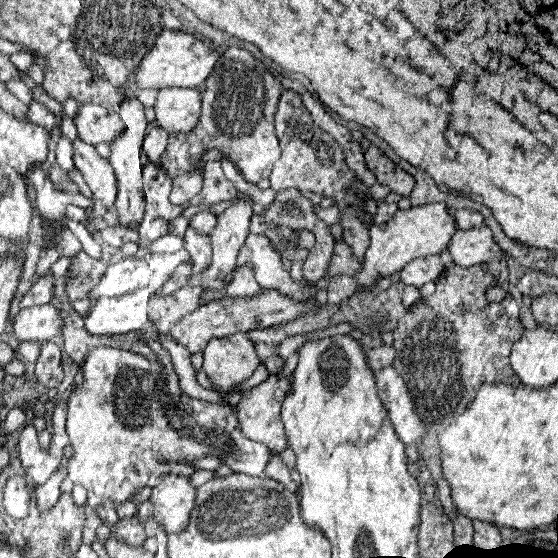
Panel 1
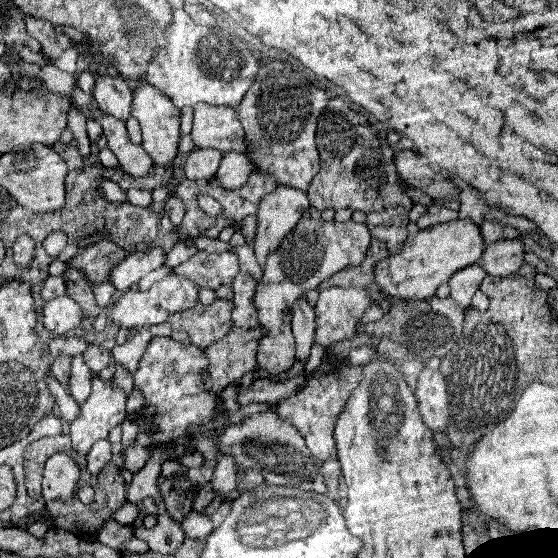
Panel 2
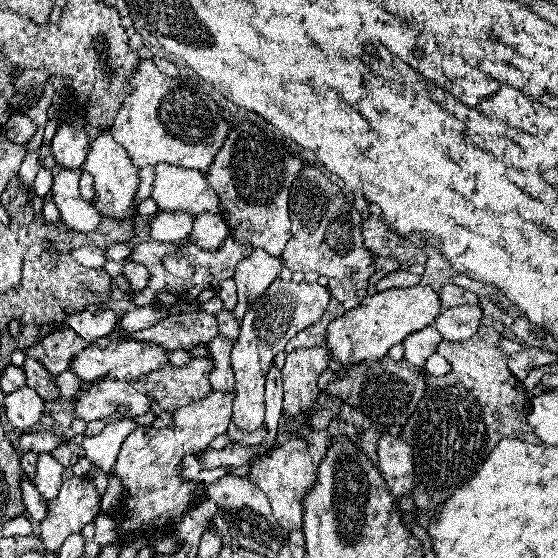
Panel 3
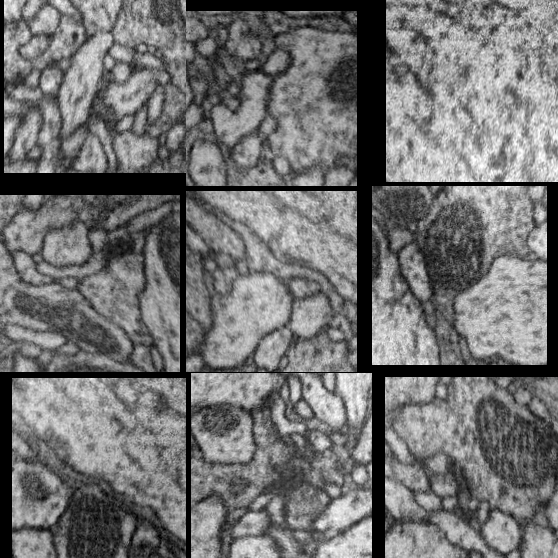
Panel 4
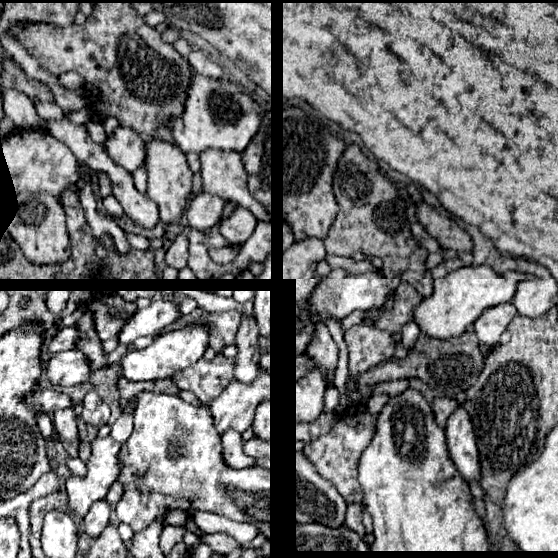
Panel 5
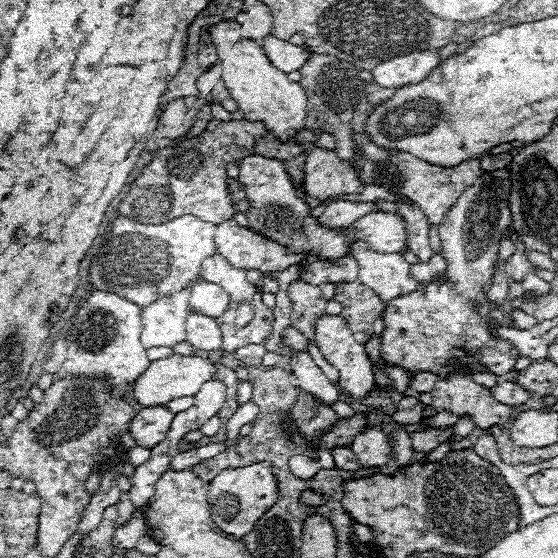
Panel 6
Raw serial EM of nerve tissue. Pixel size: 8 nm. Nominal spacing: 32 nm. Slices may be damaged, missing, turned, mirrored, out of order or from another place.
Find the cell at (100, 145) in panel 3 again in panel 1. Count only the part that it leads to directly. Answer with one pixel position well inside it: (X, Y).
(130, 152)

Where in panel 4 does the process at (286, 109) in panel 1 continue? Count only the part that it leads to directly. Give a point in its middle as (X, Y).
(150, 12)

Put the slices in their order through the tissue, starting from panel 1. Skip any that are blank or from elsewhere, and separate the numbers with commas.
1, 4, 5, 6, 2, 3

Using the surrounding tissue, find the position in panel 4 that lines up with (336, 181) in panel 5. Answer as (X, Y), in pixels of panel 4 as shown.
(130, 557)

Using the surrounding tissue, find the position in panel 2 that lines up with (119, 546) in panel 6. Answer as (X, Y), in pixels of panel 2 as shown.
(3, 50)

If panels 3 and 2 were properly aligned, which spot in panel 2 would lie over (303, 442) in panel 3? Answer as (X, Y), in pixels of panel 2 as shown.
(339, 374)

